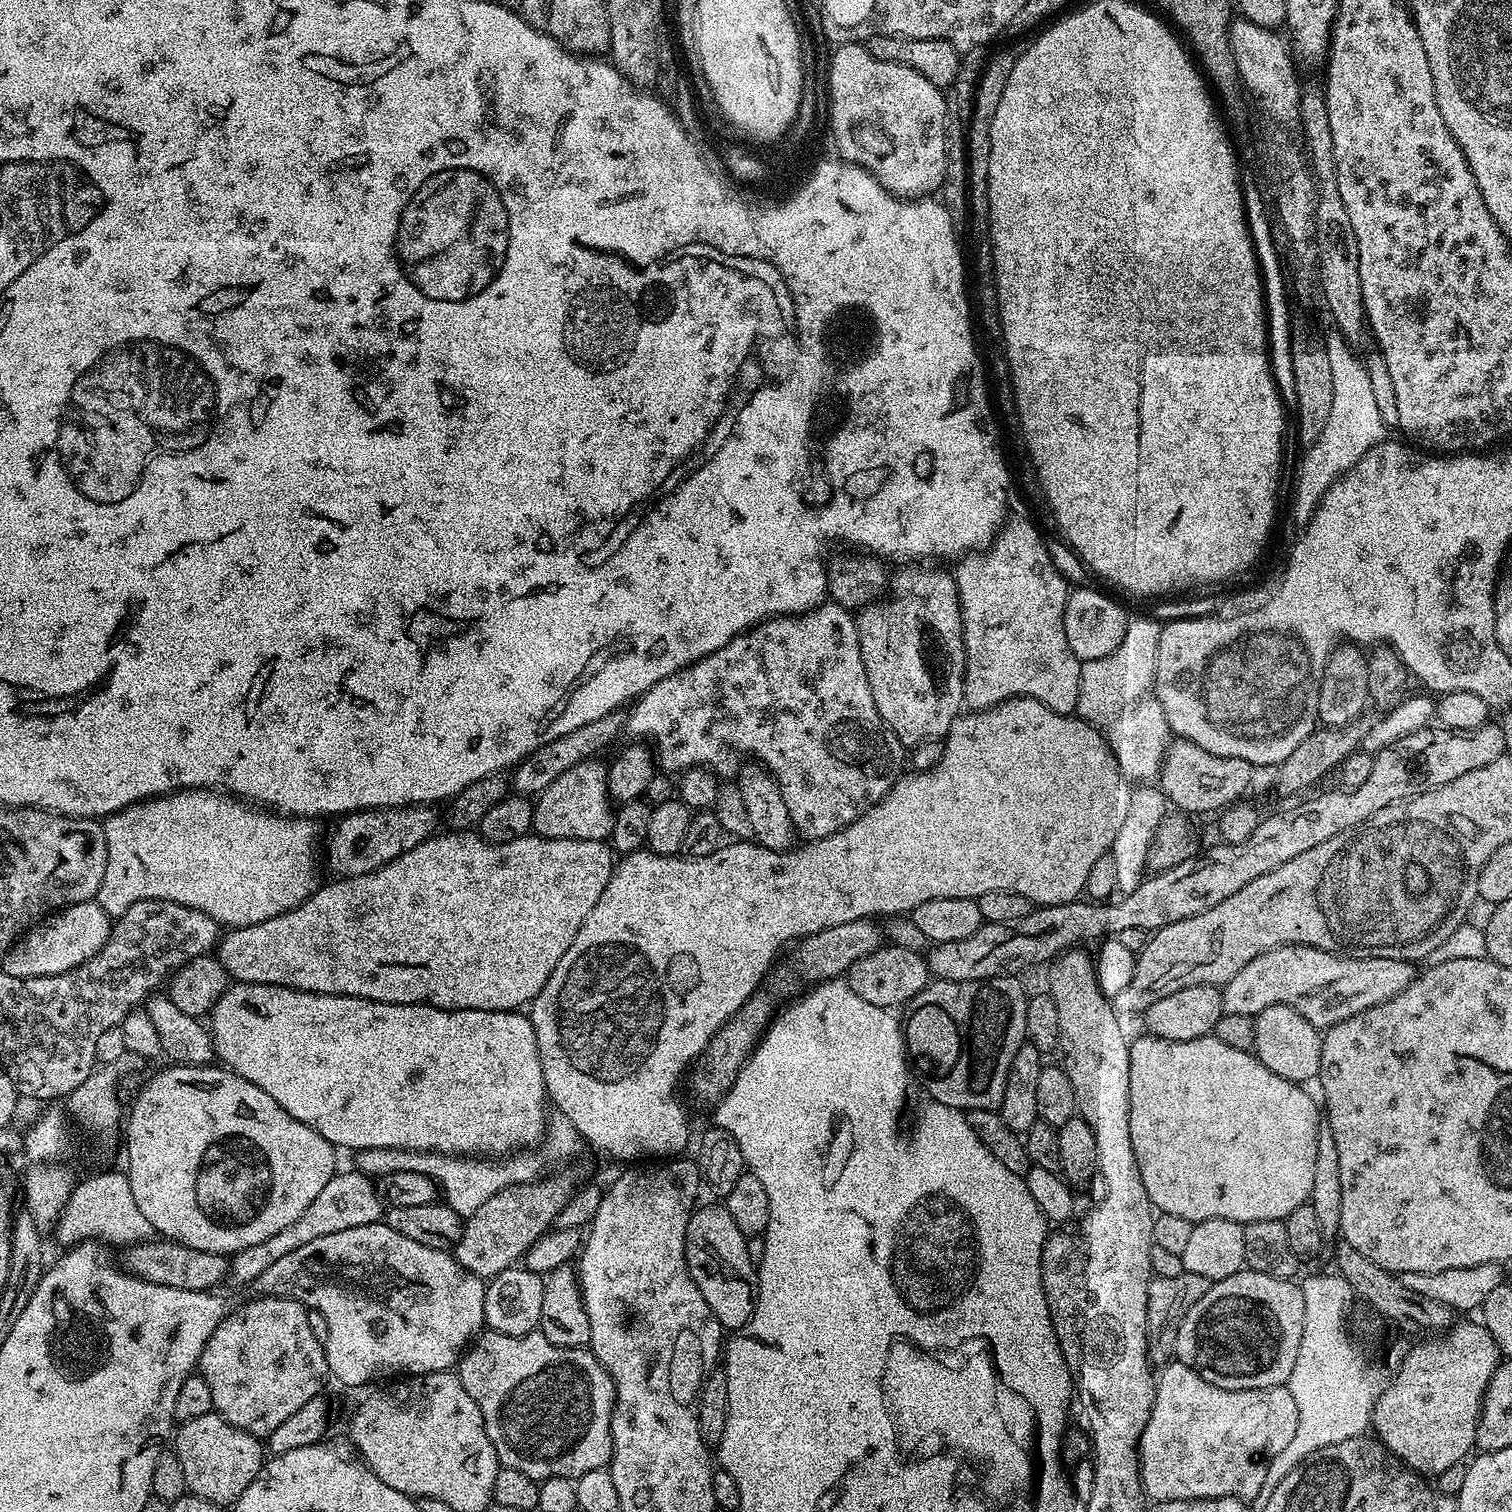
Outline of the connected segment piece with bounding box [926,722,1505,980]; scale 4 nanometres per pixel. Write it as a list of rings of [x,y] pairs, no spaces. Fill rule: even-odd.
[[[1495,722],[1461,732],[1429,726],[1414,734],[1406,734],[1398,738],[1398,742],[1375,753],[1370,775],[1357,788],[1322,792],[1313,800],[1304,800],[1285,812],[1265,815],[1244,842],[1216,842],[1209,852],[1201,856],[1189,855],[1172,868],[1152,874],[1156,876],[1149,875],[1132,893],[1123,894],[1111,902],[1089,902],[1081,898],[1071,900],[1069,904],[1036,906],[1030,914],[1026,914],[1026,918],[1018,918],[1018,922],[983,923],[978,930],[974,930],[974,934],[970,934],[970,938],[932,944],[926,953],[929,973],[937,980],[1019,977],[1020,972],[1027,968],[1047,965],[1061,952],[1083,945],[1083,940],[1099,941],[1122,930],[1146,930],[1151,934],[1170,926],[1170,922],[1194,918],[1194,914],[1202,914],[1210,910],[1210,906],[1218,906],[1218,902],[1230,898],[1230,894],[1238,894],[1238,890],[1254,882],[1254,878],[1270,874],[1270,870],[1278,870],[1278,866],[1326,842],[1326,838],[1334,838],[1334,834],[1342,834],[1342,830],[1366,822],[1366,818],[1378,814],[1378,810],[1400,800],[1426,794],[1426,790],[1446,786],[1446,782],[1454,782],[1454,778],[1462,778],[1462,774],[1467,774],[1469,770],[1478,770],[1478,766],[1486,766],[1486,762],[1494,762],[1494,758],[1503,755],[1504,730]]]

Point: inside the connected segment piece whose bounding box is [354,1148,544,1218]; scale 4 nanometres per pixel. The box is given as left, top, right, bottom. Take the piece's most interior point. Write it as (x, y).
(464, 1183)

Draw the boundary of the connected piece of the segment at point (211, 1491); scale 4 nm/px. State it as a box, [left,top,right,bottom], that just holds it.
[174,1412,266,1506]

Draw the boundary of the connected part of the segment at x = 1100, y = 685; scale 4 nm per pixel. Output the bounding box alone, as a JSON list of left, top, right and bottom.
[1077,618,1172,784]

